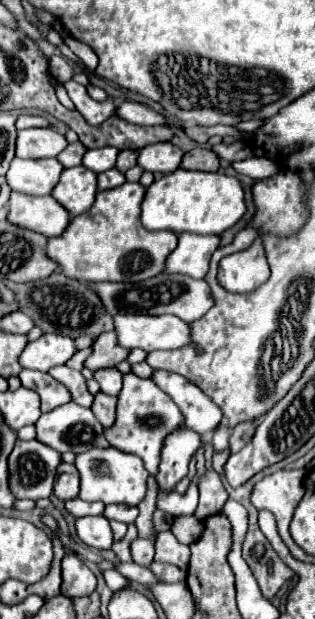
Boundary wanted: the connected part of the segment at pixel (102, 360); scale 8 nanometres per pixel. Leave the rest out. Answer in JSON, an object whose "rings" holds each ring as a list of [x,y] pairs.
{"rings":[[[106,332],[96,338],[96,344],[92,346],[92,354],[84,366],[92,372],[100,368],[112,368],[118,366],[122,360],[126,360],[128,354],[130,352],[126,348],[120,348],[116,332]]]}

